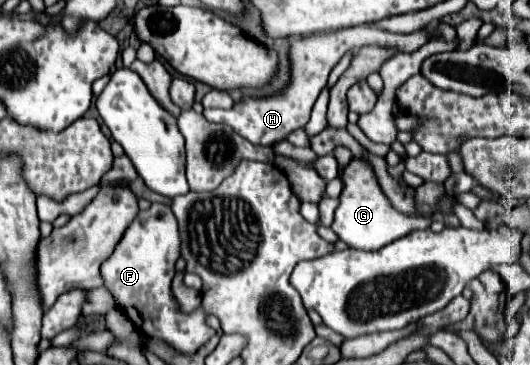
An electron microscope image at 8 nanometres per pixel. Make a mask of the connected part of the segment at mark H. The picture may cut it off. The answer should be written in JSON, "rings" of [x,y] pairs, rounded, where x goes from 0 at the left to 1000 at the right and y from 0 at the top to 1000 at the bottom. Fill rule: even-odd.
{"rings":[[[664,71],[664,77],[630,82],[619,93],[585,93],[585,99],[547,104],[543,110],[547,225],[536,247],[525,247],[521,258],[502,263],[502,268],[460,268],[457,279],[442,285],[434,301],[385,301],[385,318],[389,329],[404,340],[415,340],[415,334],[430,340],[475,395],[517,400],[521,389],[536,384],[547,362],[577,345],[577,334],[585,329],[589,290],[619,225],[619,203],[626,197],[626,186],[638,175],[638,164],[649,153],[653,137],[675,137],[683,121],[721,121],[721,126],[751,126],[758,132],[758,142],[781,142],[796,121],[804,121],[808,99],[811,93],[804,93],[804,77],[789,88],[774,88],[774,93],[740,93],[740,88],[713,82],[713,77]]]}

